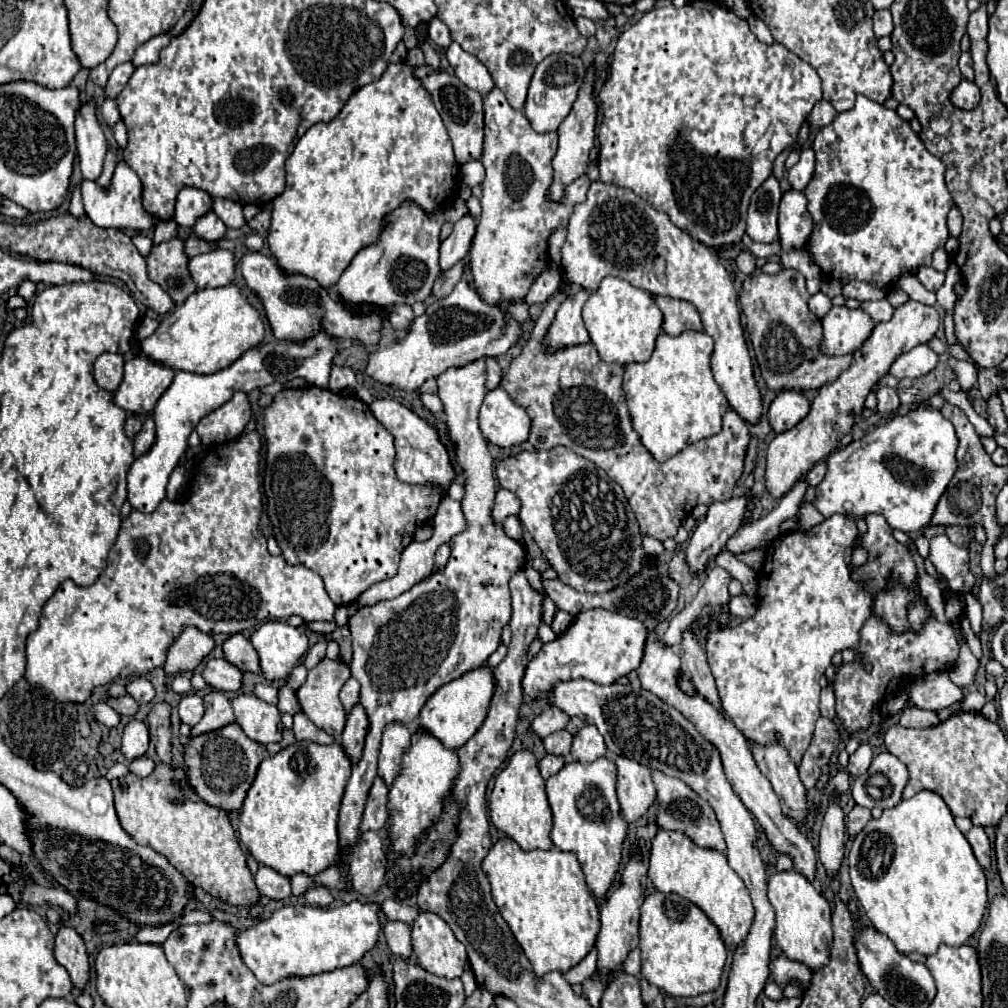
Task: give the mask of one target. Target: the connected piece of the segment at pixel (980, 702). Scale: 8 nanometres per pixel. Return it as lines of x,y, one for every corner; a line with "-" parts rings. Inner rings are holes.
974,690
964,698
962,712
978,712
982,706
984,706
984,696
978,690

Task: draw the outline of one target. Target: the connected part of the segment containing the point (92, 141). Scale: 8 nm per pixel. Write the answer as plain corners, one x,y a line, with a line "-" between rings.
90,100
80,106
76,116
76,146
80,156
80,170
84,180
98,180
106,156
106,138
96,116
96,102

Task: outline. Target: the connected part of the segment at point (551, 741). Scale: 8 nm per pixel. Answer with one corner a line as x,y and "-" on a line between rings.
560,730
560,732
554,732
554,734
550,734
550,736
546,736
546,738
544,738
544,746
546,746
546,752
548,752
548,754
570,758
572,734
570,734
568,730

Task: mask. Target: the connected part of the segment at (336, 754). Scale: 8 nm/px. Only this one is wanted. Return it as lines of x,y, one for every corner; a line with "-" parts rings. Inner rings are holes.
310,740
294,742
282,748
278,754
270,754
258,766
254,784
250,786
244,804
240,808
240,840
248,846
250,854
264,866
294,876
298,872
318,874
338,858
338,810
346,782
352,772
352,760
346,756
342,744
314,744

